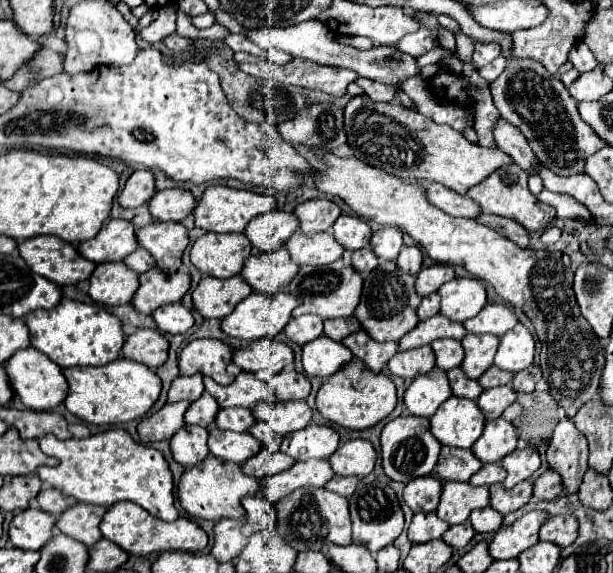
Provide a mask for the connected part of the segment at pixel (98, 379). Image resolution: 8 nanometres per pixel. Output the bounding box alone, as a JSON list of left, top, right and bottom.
[63,358,161,424]

